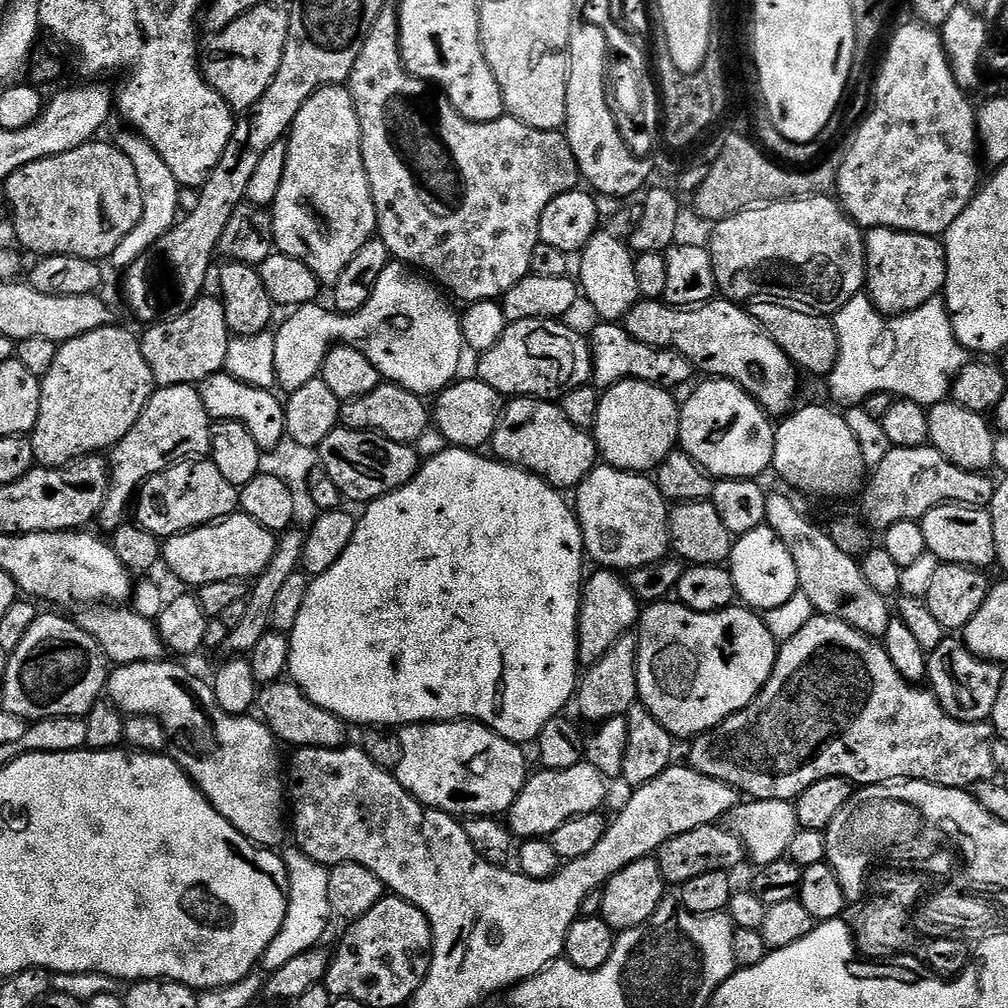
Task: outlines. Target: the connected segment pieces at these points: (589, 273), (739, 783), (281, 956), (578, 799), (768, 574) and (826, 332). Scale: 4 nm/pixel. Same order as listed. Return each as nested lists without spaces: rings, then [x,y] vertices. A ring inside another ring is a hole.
[[[605,230],[597,231],[579,253],[580,276],[578,287],[583,299],[600,315],[604,322],[620,322],[641,299],[638,277],[634,274],[634,253],[627,243]]]
[[[819,614],[813,615],[810,622],[806,622],[806,626],[802,626],[802,630],[798,630],[798,634],[794,634],[794,638],[783,641],[779,645],[776,653],[776,665],[774,670],[770,674],[770,678],[766,682],[766,686],[762,686],[762,690],[755,698],[750,702],[750,706],[743,708],[741,712],[734,713],[730,718],[726,718],[721,722],[717,728],[711,728],[709,732],[703,732],[698,737],[695,737],[691,741],[692,749],[688,752],[688,760],[686,760],[687,767],[693,768],[696,772],[706,774],[710,778],[714,778],[718,782],[726,782],[731,788],[736,789],[737,793],[743,794],[745,797],[754,800],[791,800],[795,801],[796,797],[802,794],[802,790],[806,790],[806,786],[814,786],[814,782],[822,782],[822,778],[834,778],[835,776],[841,776],[847,780],[852,781],[856,786],[867,786],[869,784],[891,784],[893,782],[899,782],[901,780],[921,780],[927,784],[937,784],[943,788],[962,788],[965,790],[971,789],[973,784],[976,784],[980,780],[991,780],[997,775],[998,769],[994,762],[994,750],[992,749],[992,741],[994,739],[994,729],[991,723],[985,722],[983,724],[971,724],[970,722],[961,722],[961,720],[955,720],[950,718],[950,714],[946,714],[946,710],[942,710],[942,706],[938,702],[938,698],[927,687],[917,686],[906,682],[902,678],[902,674],[898,674],[898,670],[894,666],[894,662],[890,662],[890,654],[886,654],[883,643],[879,639],[869,639],[867,636],[863,636],[858,630],[854,630],[854,626],[850,626],[846,622],[842,622],[837,616],[822,616]]]
[[[288,847],[282,852],[284,865],[288,871],[288,909],[286,918],[282,922],[282,930],[264,951],[262,968],[265,973],[282,970],[282,966],[286,966],[286,962],[291,962],[293,958],[298,958],[298,954],[317,947],[323,941],[320,939],[328,928],[328,919],[333,919],[334,916],[330,906],[329,869],[314,862],[314,858],[302,854],[300,848]]]
[[[581,762],[578,766],[570,766],[570,770],[544,768],[539,771],[533,771],[529,775],[524,789],[506,813],[506,823],[513,837],[521,841],[542,840],[554,834],[558,826],[570,822],[570,818],[603,809],[604,799],[608,796],[609,781],[598,770],[594,770],[594,766]]]
[[[767,526],[750,530],[745,536],[735,537],[730,557],[730,571],[734,578],[737,597],[752,610],[782,606],[782,602],[794,598],[800,587],[798,574],[794,570],[794,558],[790,558],[790,550],[782,546],[782,538],[778,538],[778,534],[774,534],[774,530]]]
[[[771,298],[753,300],[746,311],[764,327],[764,332],[774,338],[774,342],[790,357],[797,369],[813,372],[826,378],[838,362],[838,334],[836,325],[827,315],[809,312],[787,302],[777,302]]]

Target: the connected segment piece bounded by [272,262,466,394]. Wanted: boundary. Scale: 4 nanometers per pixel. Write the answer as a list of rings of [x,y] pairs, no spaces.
[[[390,262],[386,270],[382,270],[382,278],[378,278],[370,302],[366,302],[362,310],[341,314],[335,310],[327,312],[320,302],[304,304],[285,315],[288,317],[284,325],[275,329],[272,341],[275,383],[291,394],[306,386],[306,382],[317,379],[326,354],[341,339],[343,328],[348,328],[346,343],[364,352],[385,381],[405,386],[453,383],[466,345],[458,312],[448,308],[447,295],[440,295],[444,295],[441,289],[419,271],[399,262]]]

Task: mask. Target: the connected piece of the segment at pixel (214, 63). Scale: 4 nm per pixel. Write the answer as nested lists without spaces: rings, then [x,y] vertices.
[[[272,2],[250,9],[234,22],[226,26],[226,30],[207,37],[202,48],[200,71],[204,73],[204,81],[226,101],[237,113],[245,112],[262,94],[266,94],[266,86],[274,82],[274,74],[278,74],[278,66],[282,66],[282,54],[286,50],[288,37],[288,14],[282,7],[275,8]]]

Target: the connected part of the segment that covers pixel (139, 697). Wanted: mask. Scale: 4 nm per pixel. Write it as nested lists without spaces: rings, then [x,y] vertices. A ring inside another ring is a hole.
[[[165,658],[113,667],[108,678],[107,699],[125,717],[153,716],[160,720],[168,731],[167,751],[176,765],[194,781],[197,790],[208,799],[210,806],[214,806],[214,810],[218,810],[218,814],[222,814],[222,818],[226,818],[226,822],[230,822],[230,826],[240,831],[251,844],[259,844],[261,848],[269,850],[279,849],[285,843],[286,780],[282,775],[282,764],[280,768],[281,749],[276,737],[259,718],[226,714],[226,710],[218,706],[218,698],[211,683],[207,679],[199,680],[180,664],[183,663]]]

